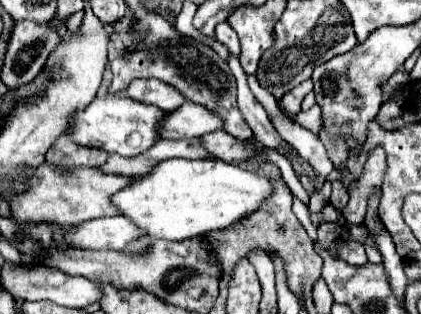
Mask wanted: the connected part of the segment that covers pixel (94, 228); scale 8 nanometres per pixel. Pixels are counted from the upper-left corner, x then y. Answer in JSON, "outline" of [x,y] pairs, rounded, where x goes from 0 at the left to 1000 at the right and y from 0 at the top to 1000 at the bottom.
{"outline":[[[259,688],[188,713],[154,745],[154,764],[164,764],[164,783],[197,796],[292,796],[306,771],[344,745],[302,688]]]}

